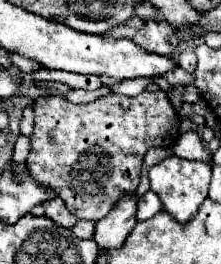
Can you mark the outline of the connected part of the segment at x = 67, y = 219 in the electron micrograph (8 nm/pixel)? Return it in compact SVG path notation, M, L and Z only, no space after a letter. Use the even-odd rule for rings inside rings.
M50 198L50 200L46 200L46 204L42 202L42 206L44 206L44 216L54 220L56 224L60 224L64 228L72 228L76 224L76 220L78 220L72 212L66 210L66 206L64 206L64 202L60 198Z

